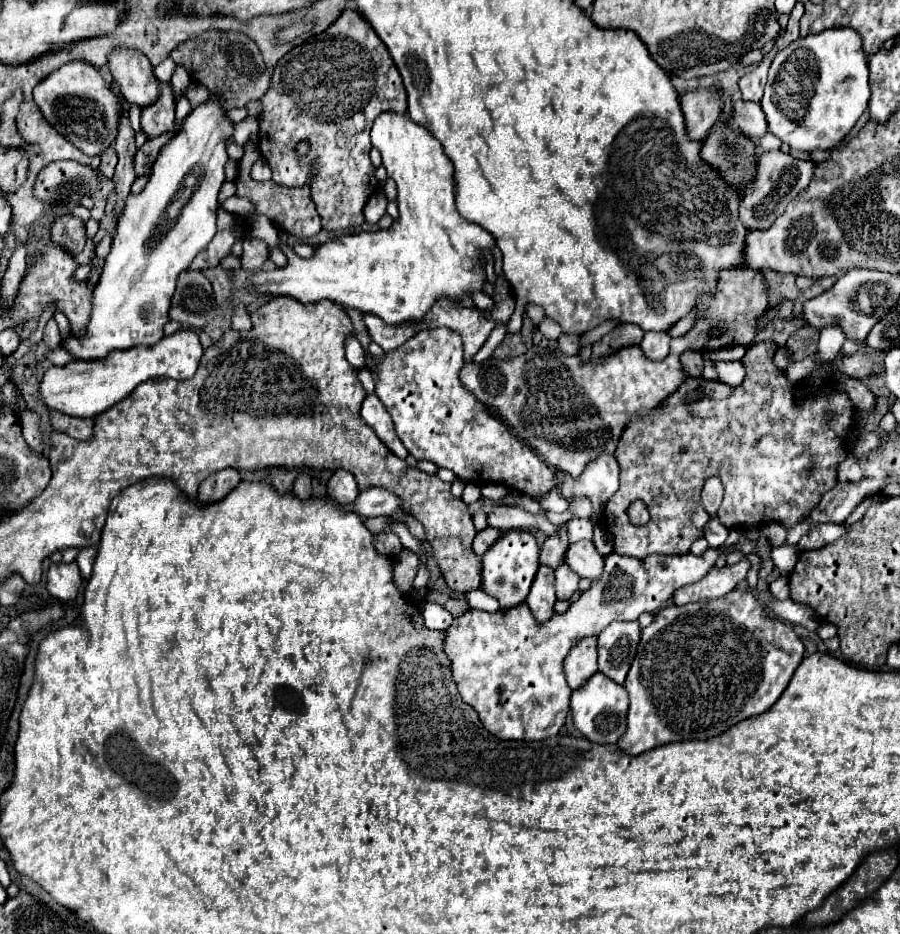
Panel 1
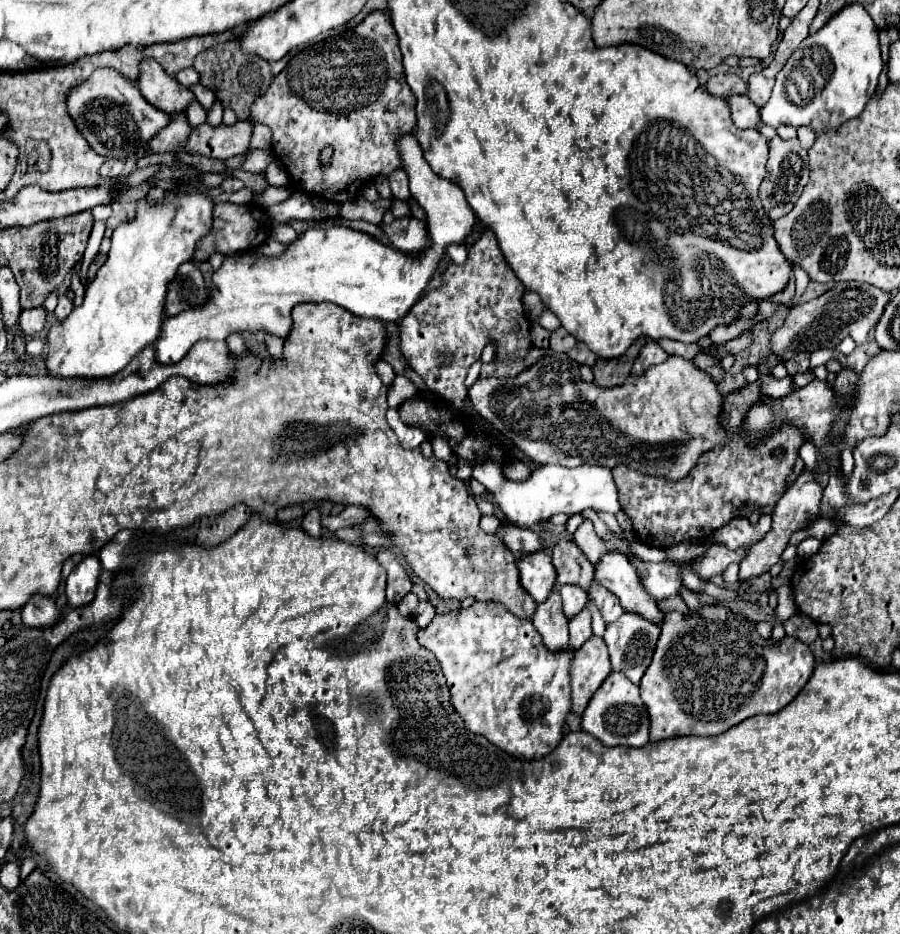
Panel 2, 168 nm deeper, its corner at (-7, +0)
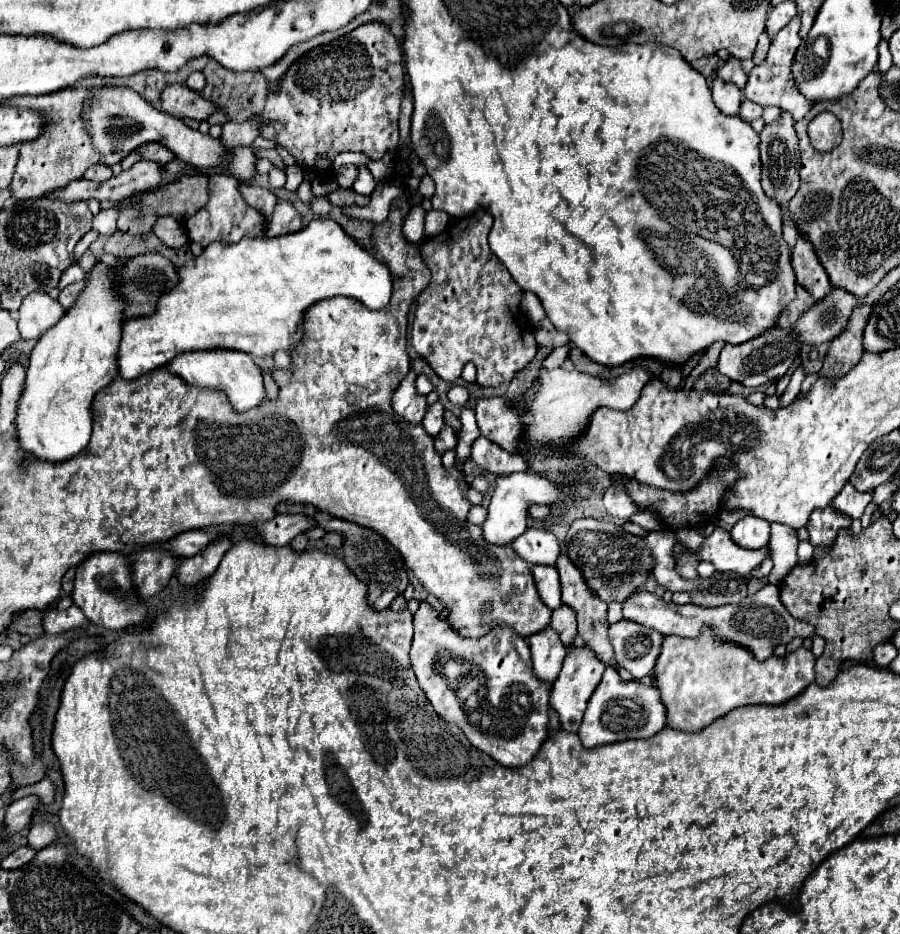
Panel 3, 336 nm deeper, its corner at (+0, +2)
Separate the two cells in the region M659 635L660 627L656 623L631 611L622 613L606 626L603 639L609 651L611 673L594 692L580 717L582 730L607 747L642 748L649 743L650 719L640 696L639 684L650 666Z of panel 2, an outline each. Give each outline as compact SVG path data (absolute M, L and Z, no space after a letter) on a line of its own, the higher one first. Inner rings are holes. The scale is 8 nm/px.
M631 611L622 613L616 621L607 624L603 639L609 651L611 672L618 672L626 676L630 682L640 684L642 676L650 666L659 635L660 627L656 623L651 623L650 620L643 619L642 615Z
M611 672L606 677L580 717L582 730L607 747L642 748L649 743L650 719L640 696L639 684L630 682L618 672Z

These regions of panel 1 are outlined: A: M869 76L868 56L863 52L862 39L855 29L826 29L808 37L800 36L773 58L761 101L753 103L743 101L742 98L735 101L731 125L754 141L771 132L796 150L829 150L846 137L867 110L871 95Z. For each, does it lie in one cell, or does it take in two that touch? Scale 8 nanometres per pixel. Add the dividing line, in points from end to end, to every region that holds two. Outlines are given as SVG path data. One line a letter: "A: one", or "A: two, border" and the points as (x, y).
A: two, border (759, 103), (764, 117), (768, 131)

